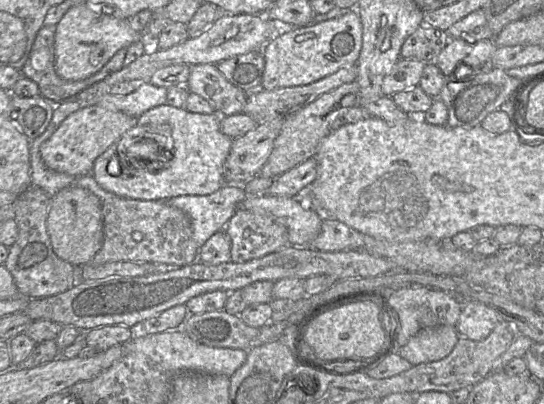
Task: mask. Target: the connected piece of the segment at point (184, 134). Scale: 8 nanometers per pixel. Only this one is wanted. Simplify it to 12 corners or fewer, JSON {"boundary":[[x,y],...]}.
{"boundary":[[168,104],[137,119],[164,137],[163,162],[111,175],[114,144],[91,174],[134,200],[212,194],[234,140],[217,113]]}

